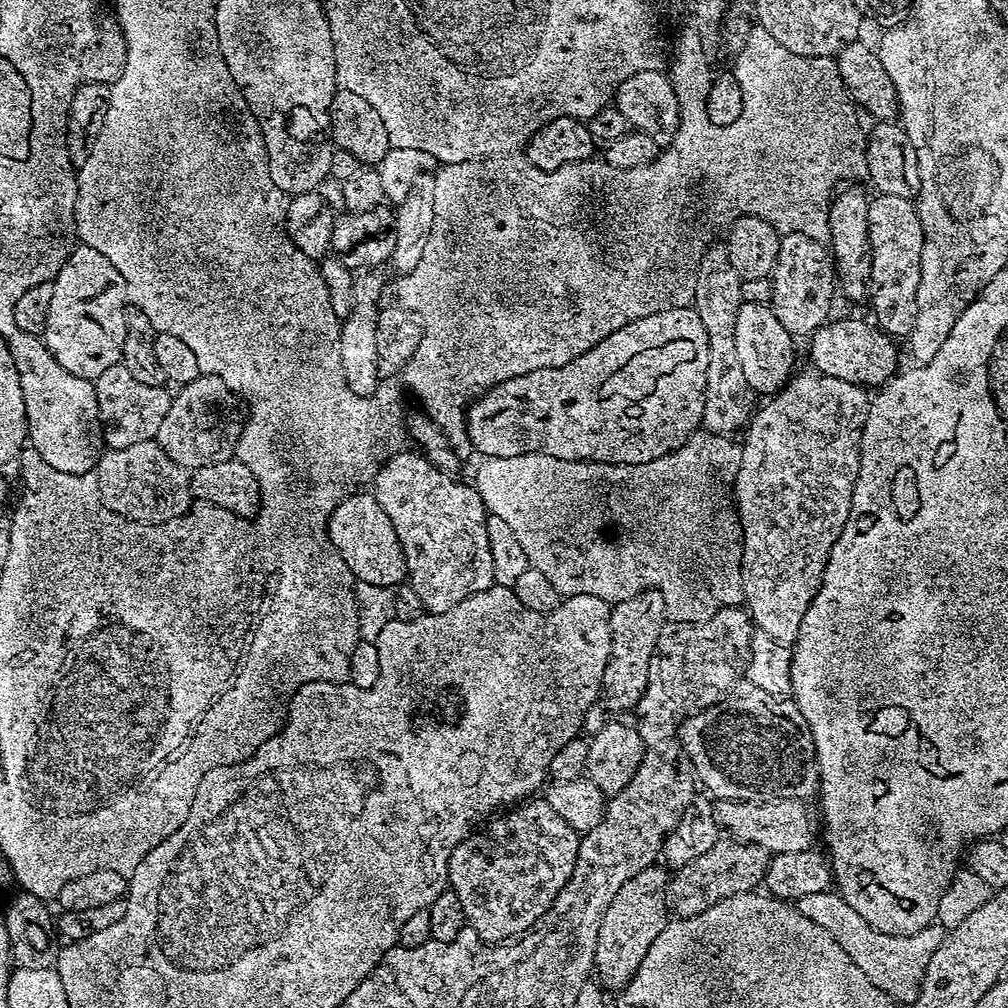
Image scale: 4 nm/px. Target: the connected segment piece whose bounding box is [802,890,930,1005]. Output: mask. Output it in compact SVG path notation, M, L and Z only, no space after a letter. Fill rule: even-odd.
M832 890L803 900L802 911L810 923L826 930L842 946L846 958L889 1000L900 1005L917 999L930 953L930 945L920 937L923 935L913 935L916 936L913 940L887 940L883 931L874 930L861 913L855 912Z

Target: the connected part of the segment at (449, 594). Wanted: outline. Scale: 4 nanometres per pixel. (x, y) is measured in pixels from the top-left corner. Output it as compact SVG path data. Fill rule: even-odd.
M394 454L381 465L374 481L374 495L378 506L386 510L390 526L394 526L394 534L398 534L398 542L402 546L407 583L414 590L414 594L422 598L422 606L429 617L453 612L462 602L466 602L466 598L485 592L496 582L494 561L490 555L489 512L484 508L482 498L471 483L462 484L451 478L451 475L429 463L423 455Z

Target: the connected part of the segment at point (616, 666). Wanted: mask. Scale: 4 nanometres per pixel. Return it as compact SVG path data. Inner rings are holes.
M652 590L639 602L615 605L611 609L611 613L610 658L606 662L604 671L602 696L603 699L608 699L614 707L628 712L631 708L635 709L646 694L650 660L654 657L660 639L666 632L666 628L664 628L665 606L658 591Z

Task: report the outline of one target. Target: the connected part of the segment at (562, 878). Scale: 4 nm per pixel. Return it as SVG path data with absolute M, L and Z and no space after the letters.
M536 799L521 803L489 819L483 827L473 831L471 836L463 840L454 850L454 854L450 854L448 888L462 906L467 927L471 928L485 945L500 946L503 945L500 944L503 940L512 942L531 932L541 918L548 915L576 865L581 833L575 832L549 806L547 799Z

